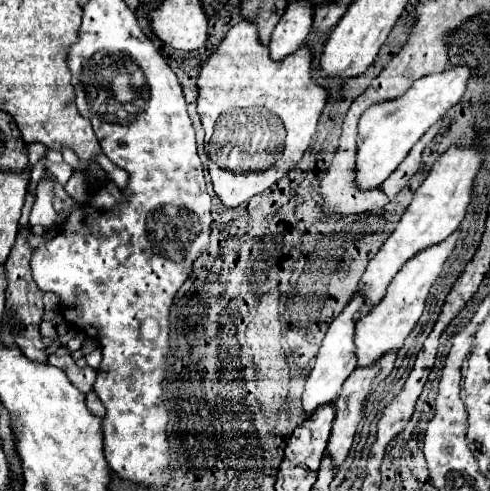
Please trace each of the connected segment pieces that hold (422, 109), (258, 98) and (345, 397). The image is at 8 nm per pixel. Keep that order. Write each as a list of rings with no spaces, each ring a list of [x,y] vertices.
[[[461,63],[441,73],[425,75],[417,79],[405,95],[367,109],[359,121],[357,135],[357,185],[361,189],[379,187],[407,157],[417,139],[421,139],[437,121],[445,117],[445,113],[451,107],[459,103],[459,99],[465,93],[469,77],[471,77],[469,65]]]
[[[251,21],[237,23],[213,55],[203,63],[197,81],[197,113],[205,133],[213,133],[217,117],[221,117],[221,113],[229,113],[229,109],[269,109],[269,113],[277,113],[277,117],[281,117],[281,125],[285,125],[285,149],[281,149],[281,157],[273,161],[273,169],[265,169],[265,173],[225,173],[225,169],[209,169],[213,189],[227,207],[237,207],[239,203],[275,185],[307,151],[315,135],[317,121],[329,101],[329,91],[315,83],[311,67],[313,49],[307,45],[281,61],[273,61],[269,57],[269,45],[261,45],[257,39],[257,25]]]
[[[393,351],[393,353],[387,353],[385,357],[381,357],[381,361],[375,361],[375,363],[369,365],[369,367],[357,367],[357,369],[347,377],[339,399],[335,401],[335,405],[337,405],[337,415],[335,415],[333,429],[331,429],[331,439],[329,439],[329,445],[327,445],[327,455],[333,457],[335,469],[343,465],[343,461],[345,461],[349,449],[351,449],[353,435],[355,435],[355,431],[357,431],[359,421],[363,419],[363,401],[365,401],[365,397],[391,373],[393,363],[395,363],[395,351]]]

